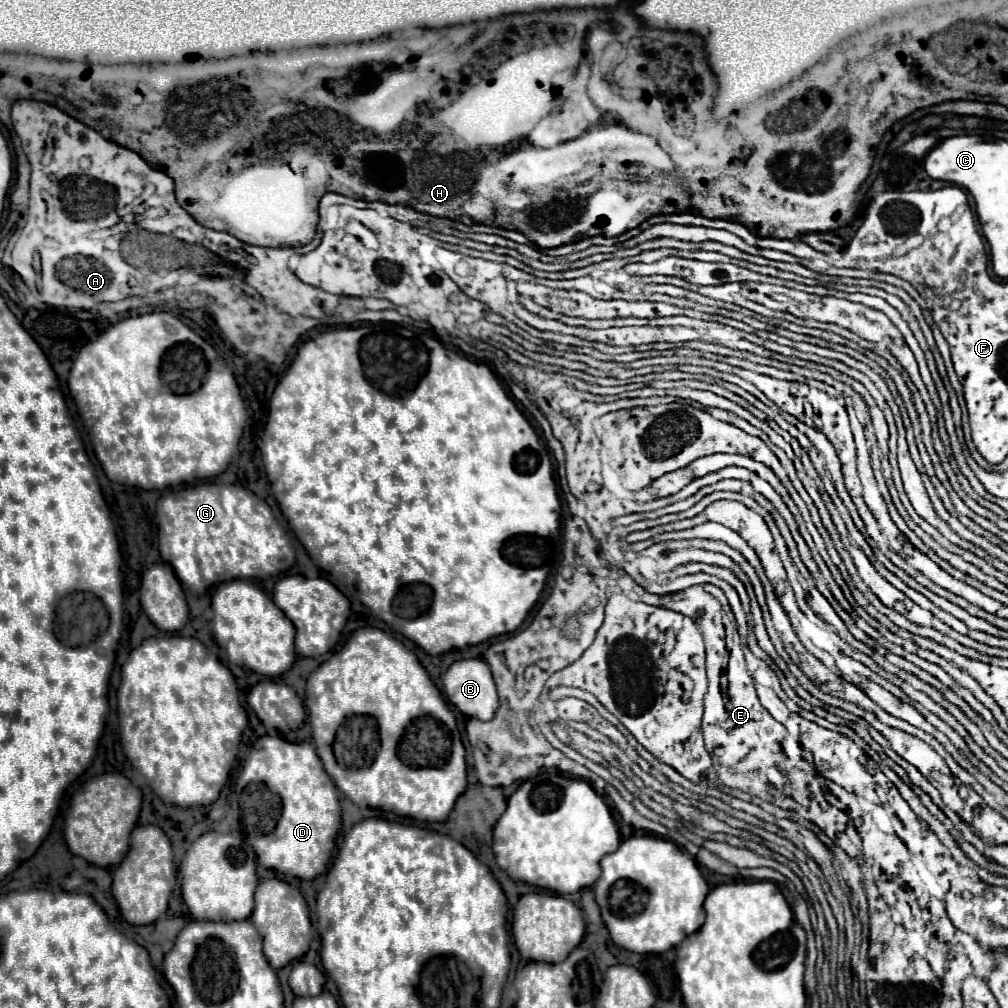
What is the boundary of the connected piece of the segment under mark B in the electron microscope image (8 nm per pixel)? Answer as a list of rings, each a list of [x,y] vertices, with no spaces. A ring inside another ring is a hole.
[[[480,658],[454,662],[442,678],[448,700],[466,716],[478,720],[494,718],[498,694],[488,664]]]

